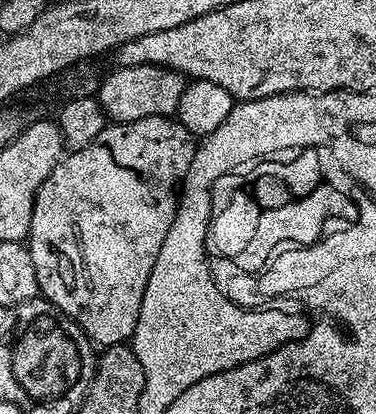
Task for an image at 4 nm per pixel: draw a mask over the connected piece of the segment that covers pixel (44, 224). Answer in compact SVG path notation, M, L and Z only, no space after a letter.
M170 116L137 118L137 122L124 124L111 122L101 130L101 134L97 134L97 138L93 138L93 142L89 142L89 146L76 152L68 151L59 161L59 165L49 174L49 178L45 178L45 182L37 190L29 247L33 258L33 270L37 270L37 282L42 299L60 308L68 318L83 327L83 333L96 345L121 344L130 341L135 335L141 302L145 298L145 286L149 286L149 274L153 274L153 262L157 262L157 254L161 254L161 242L165 242L165 234L169 234L169 226L173 226L175 205L179 202L179 189L189 170L189 162L193 162L196 147L196 137L192 136L189 130L185 130L185 126L181 126L178 119Z

